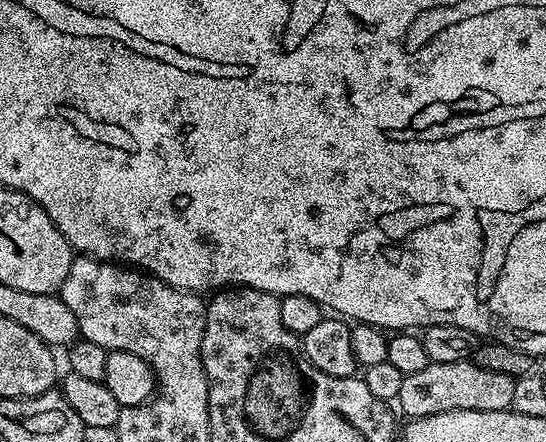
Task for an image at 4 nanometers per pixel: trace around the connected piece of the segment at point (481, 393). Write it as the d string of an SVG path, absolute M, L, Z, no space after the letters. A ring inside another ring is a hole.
M468 359L459 361L447 361L446 363L430 363L427 369L419 373L411 373L405 376L403 386L399 388L395 403L401 406L406 420L431 417L435 413L447 413L448 411L507 411L513 406L515 397L515 381L503 373L491 373L491 369L483 369Z

